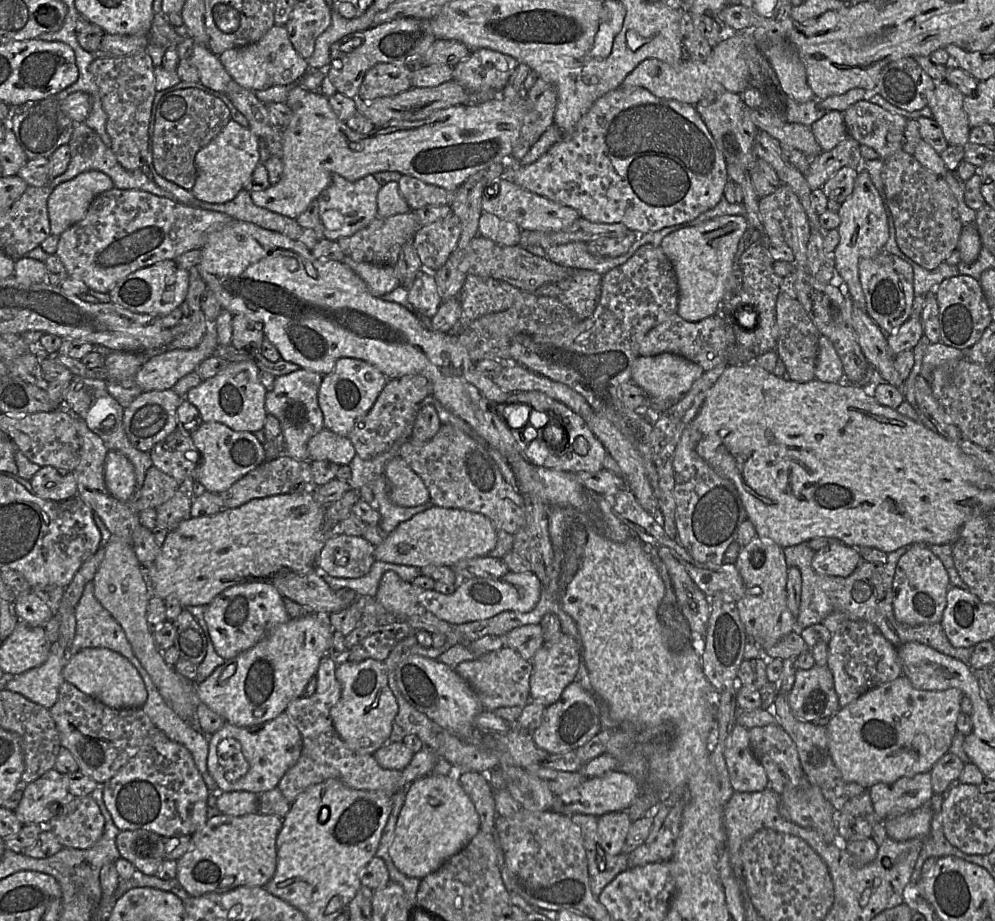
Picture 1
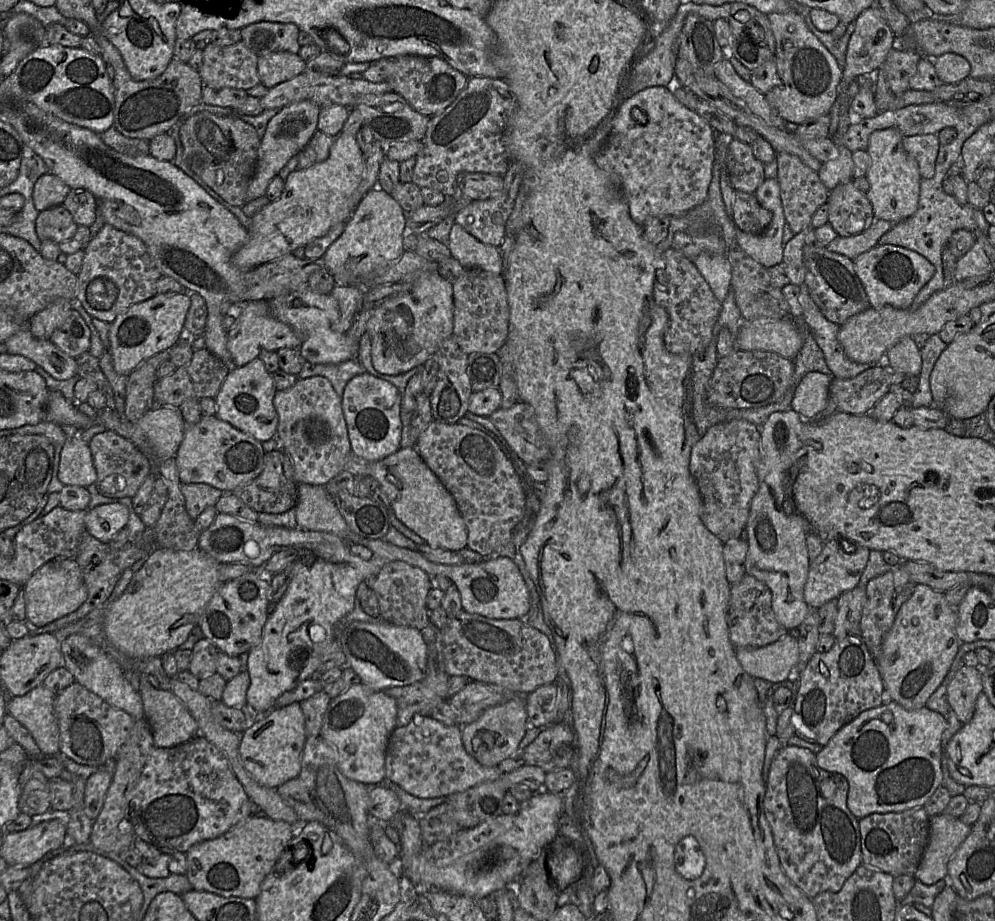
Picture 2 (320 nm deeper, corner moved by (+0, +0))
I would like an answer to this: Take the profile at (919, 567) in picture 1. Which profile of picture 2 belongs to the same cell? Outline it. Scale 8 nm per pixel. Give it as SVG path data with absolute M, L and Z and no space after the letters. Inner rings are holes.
M922 583L915 585L911 596L901 605L876 659L883 680L886 699L895 701L908 710L926 706L929 697L941 685L949 672L961 645L956 634L957 620L957 607L948 603L945 592L934 590Z

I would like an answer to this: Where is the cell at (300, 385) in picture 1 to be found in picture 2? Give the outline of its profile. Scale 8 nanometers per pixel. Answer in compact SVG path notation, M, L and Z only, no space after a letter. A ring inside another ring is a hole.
M323 376L299 378L292 387L276 391L273 404L278 413L278 428L273 439L288 451L297 484L325 487L344 469L352 449L341 401Z

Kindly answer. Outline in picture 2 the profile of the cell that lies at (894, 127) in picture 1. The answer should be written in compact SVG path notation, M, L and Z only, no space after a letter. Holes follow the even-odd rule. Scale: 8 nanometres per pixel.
M937 135L904 136L902 144L906 152L917 161L921 177L932 178L940 145Z

